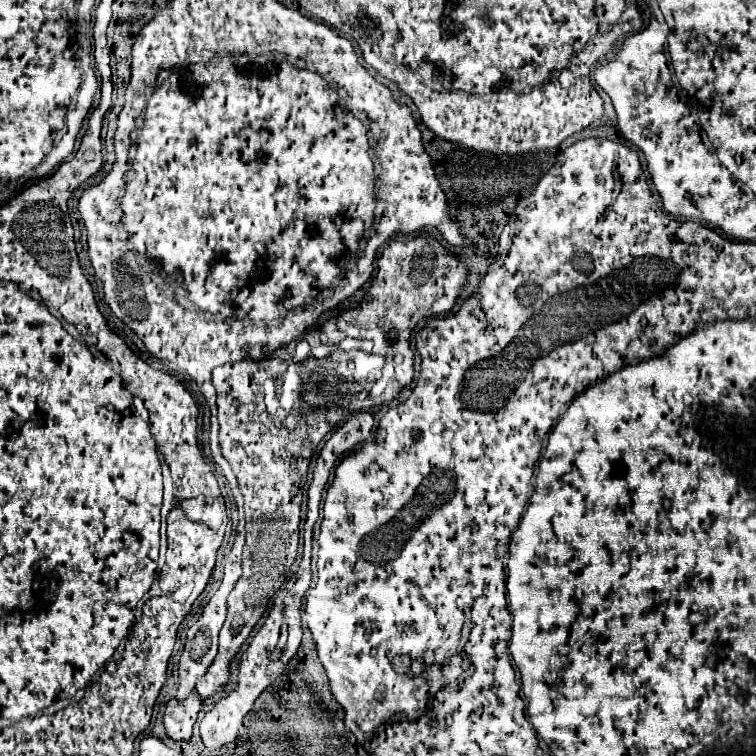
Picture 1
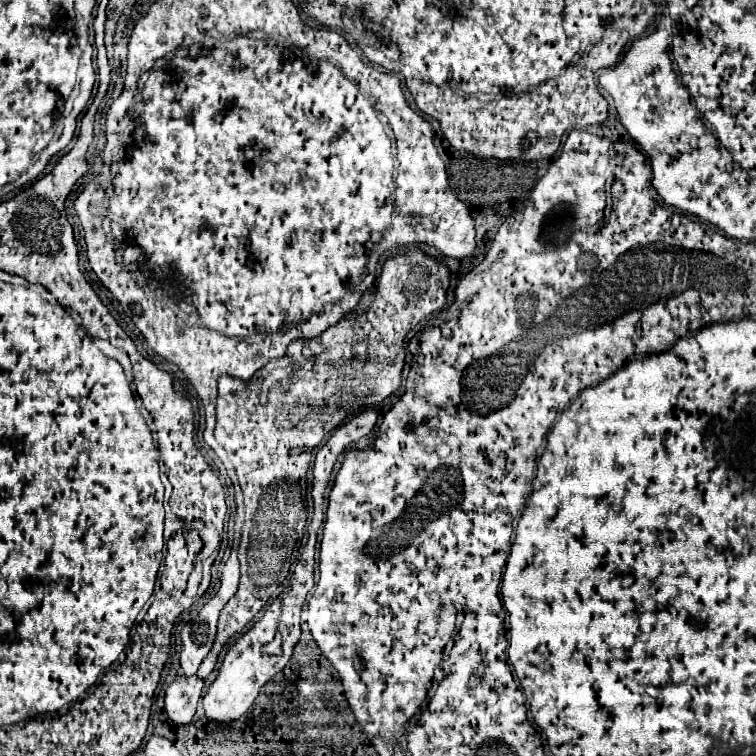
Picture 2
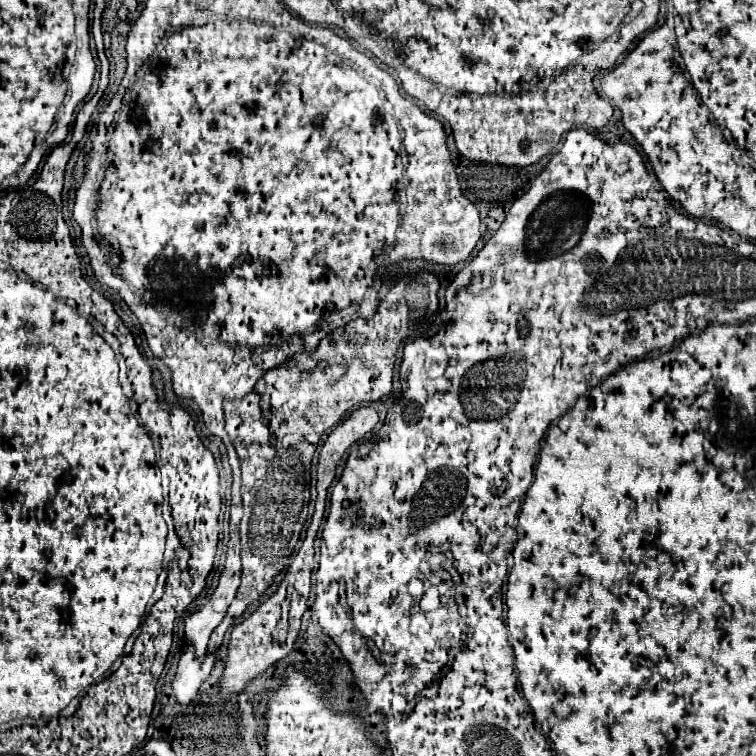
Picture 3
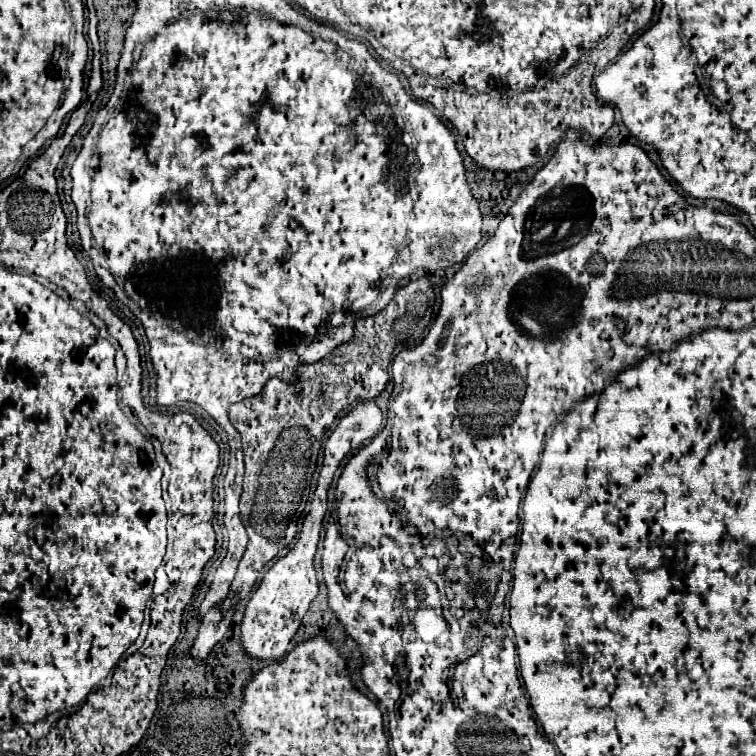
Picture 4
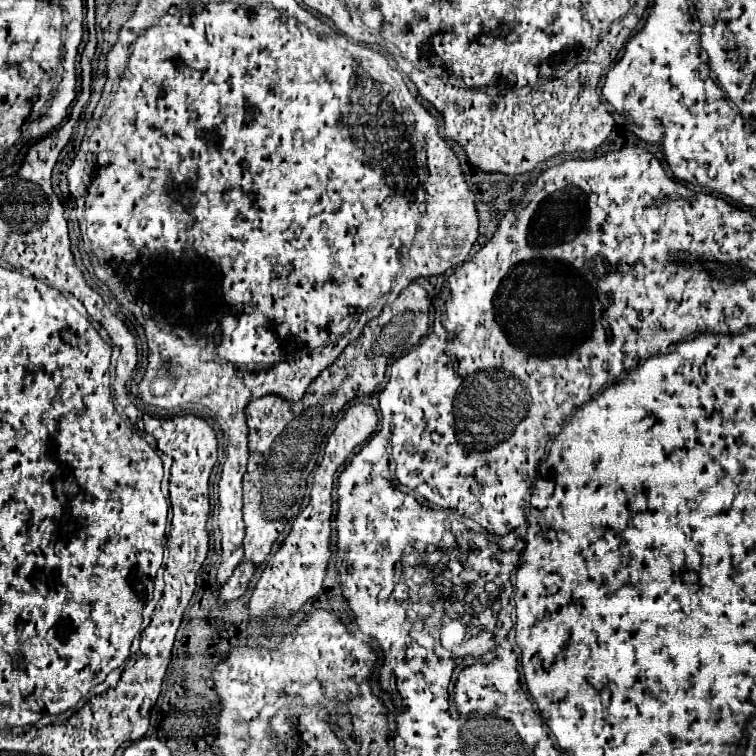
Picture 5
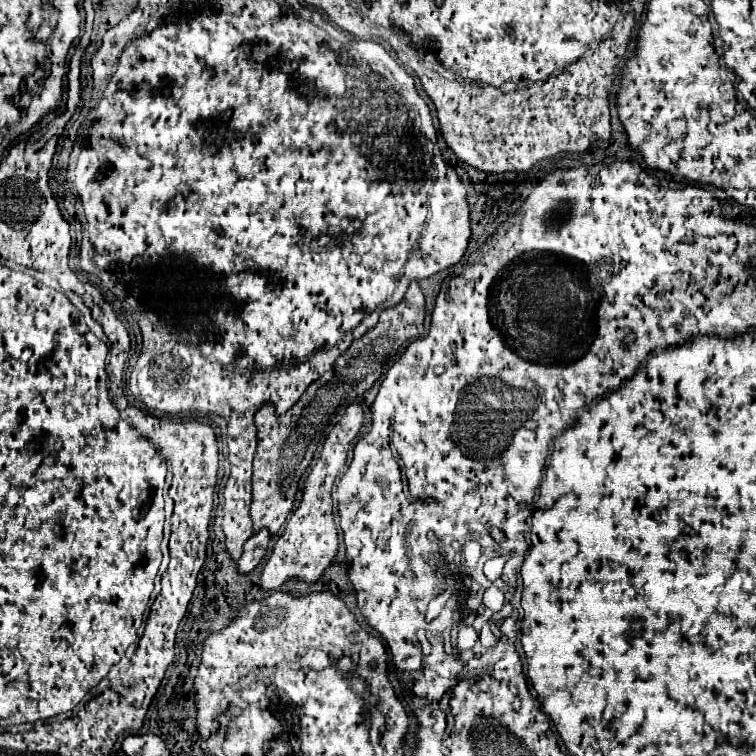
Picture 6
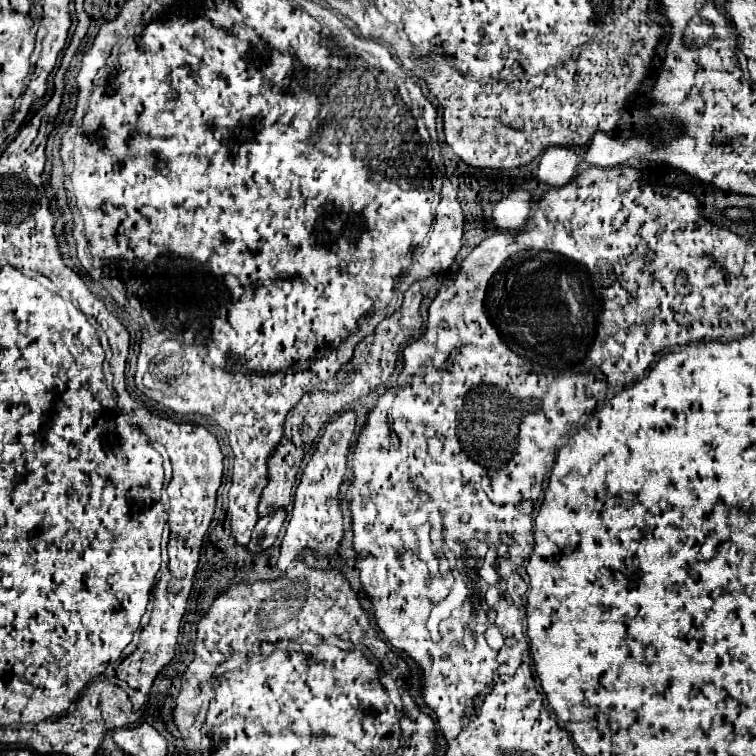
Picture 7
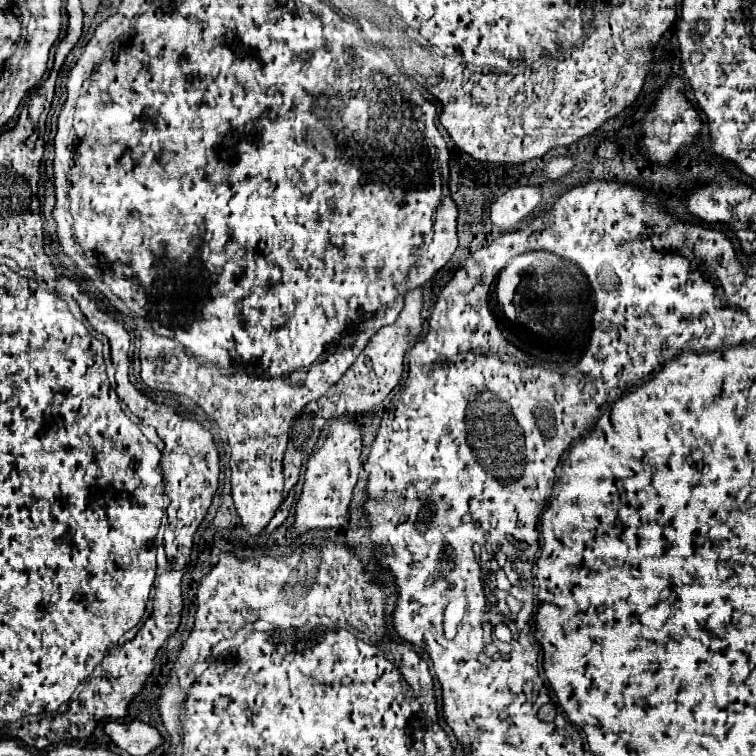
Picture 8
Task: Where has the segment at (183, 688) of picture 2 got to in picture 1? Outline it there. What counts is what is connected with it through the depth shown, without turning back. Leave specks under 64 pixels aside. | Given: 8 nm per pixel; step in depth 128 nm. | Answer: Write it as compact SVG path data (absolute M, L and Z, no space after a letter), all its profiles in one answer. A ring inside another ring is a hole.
M192 692L188 696L188 700L178 702L176 698L172 698L166 704L166 712L164 712L164 728L166 728L166 736L174 742L178 740L190 740L192 738L192 726L198 718L202 704L196 696L196 692Z

